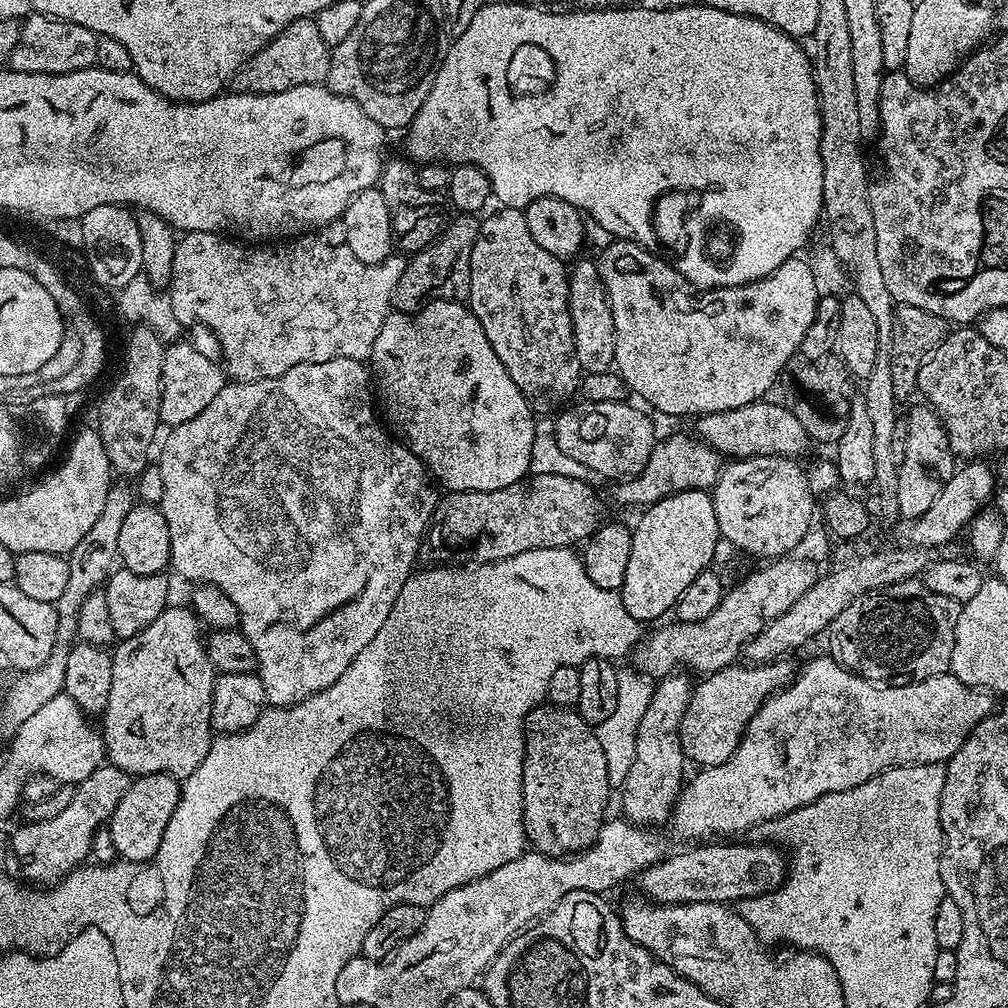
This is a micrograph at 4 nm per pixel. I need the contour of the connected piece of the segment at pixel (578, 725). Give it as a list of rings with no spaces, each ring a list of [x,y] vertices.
[[[545,702],[534,709],[526,721],[522,766],[522,810],[527,843],[544,856],[567,858],[585,852],[606,823],[604,811],[608,808],[608,791],[606,754],[602,754],[602,742],[598,742],[595,727],[570,708],[558,708]]]

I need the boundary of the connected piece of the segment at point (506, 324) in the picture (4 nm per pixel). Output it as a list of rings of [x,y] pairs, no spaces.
[[[500,206],[495,210],[493,216],[485,215],[480,220],[478,238],[470,254],[470,290],[466,304],[478,318],[482,330],[486,330],[494,354],[498,354],[502,366],[506,366],[506,374],[514,378],[514,386],[518,386],[537,413],[552,414],[563,409],[573,399],[572,395],[577,395],[582,379],[568,305],[569,269],[565,261],[554,258],[554,254],[534,242],[521,209]]]

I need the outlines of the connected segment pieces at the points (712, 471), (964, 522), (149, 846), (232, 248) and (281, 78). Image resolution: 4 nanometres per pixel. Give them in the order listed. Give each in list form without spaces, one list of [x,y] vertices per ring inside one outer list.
[[[668,436],[657,439],[654,450],[642,466],[637,476],[630,476],[619,481],[616,488],[616,500],[620,504],[633,504],[636,510],[649,504],[656,504],[662,498],[673,496],[686,490],[708,490],[715,485],[722,467],[721,453],[716,452],[709,444],[689,436]]]
[[[968,462],[965,466],[957,467],[942,490],[939,491],[936,501],[929,510],[916,519],[901,519],[894,528],[897,540],[905,547],[918,546],[928,549],[935,549],[950,541],[958,531],[961,532],[971,523],[971,520],[979,512],[985,511],[989,507],[988,499],[992,496],[992,491],[998,488],[998,481],[995,471],[988,468],[984,462]]]
[[[165,772],[138,776],[129,783],[126,794],[122,794],[118,806],[114,806],[114,814],[106,825],[108,840],[121,861],[146,864],[154,858],[162,842],[162,834],[166,832],[166,822],[170,822],[170,814],[174,814],[180,801],[181,787],[177,777]]]
[[[189,232],[179,237],[174,254],[174,270],[172,271],[172,316],[180,324],[201,324],[220,343],[224,371],[233,381],[245,384],[255,380],[269,380],[286,374],[299,364],[310,362],[330,362],[334,358],[350,358],[351,360],[367,361],[372,354],[372,347],[378,338],[378,330],[382,330],[382,322],[393,311],[392,295],[394,286],[398,286],[398,278],[402,278],[402,270],[406,263],[405,257],[393,254],[377,264],[358,262],[347,244],[330,246],[324,240],[312,234],[305,234],[291,242],[280,242],[275,246],[245,246],[235,239],[219,232]]]
[[[315,19],[296,20],[286,30],[282,30],[272,41],[254,58],[250,58],[232,77],[230,84],[235,91],[253,92],[255,96],[262,94],[278,94],[282,90],[290,90],[294,86],[306,86],[307,84],[324,84],[330,70],[331,51],[326,42],[322,42],[322,34],[318,34],[318,26]]]

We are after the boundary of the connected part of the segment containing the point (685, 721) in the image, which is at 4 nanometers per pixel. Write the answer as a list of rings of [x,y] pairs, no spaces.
[[[781,658],[770,660],[767,664],[754,664],[751,662],[737,662],[726,668],[719,668],[717,672],[709,672],[703,677],[704,680],[692,689],[692,697],[686,706],[686,714],[682,714],[682,726],[680,727],[680,745],[685,757],[692,760],[696,766],[713,768],[724,764],[732,757],[738,742],[743,738],[746,726],[750,718],[761,708],[769,696],[779,692],[781,688],[788,687],[792,683],[792,677],[796,675],[797,665],[791,664],[791,659]]]

